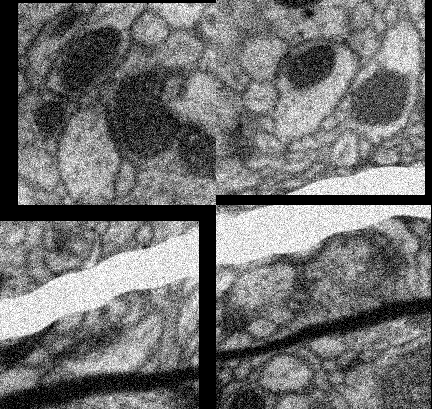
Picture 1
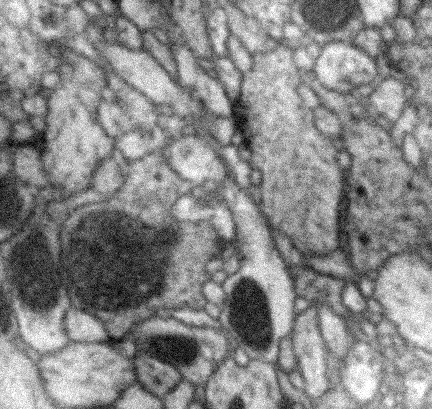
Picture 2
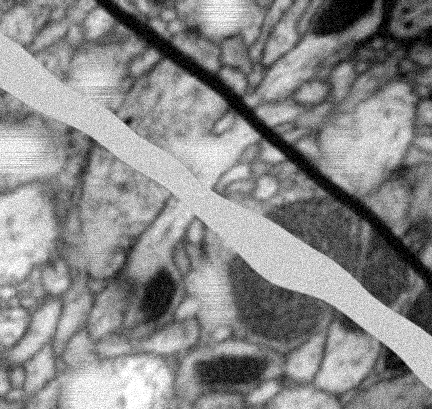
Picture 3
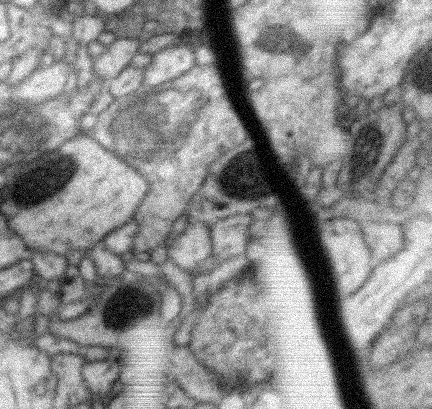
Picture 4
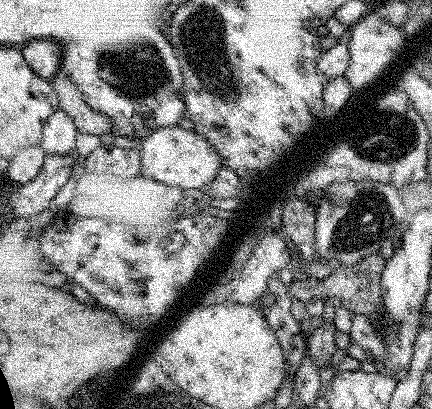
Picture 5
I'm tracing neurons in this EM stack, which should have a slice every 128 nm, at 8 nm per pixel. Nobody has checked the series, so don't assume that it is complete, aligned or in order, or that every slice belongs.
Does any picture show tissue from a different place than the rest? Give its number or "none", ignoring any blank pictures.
5

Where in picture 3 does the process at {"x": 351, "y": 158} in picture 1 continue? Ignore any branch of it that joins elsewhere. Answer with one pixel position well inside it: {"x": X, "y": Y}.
{"x": 45, "y": 317}

